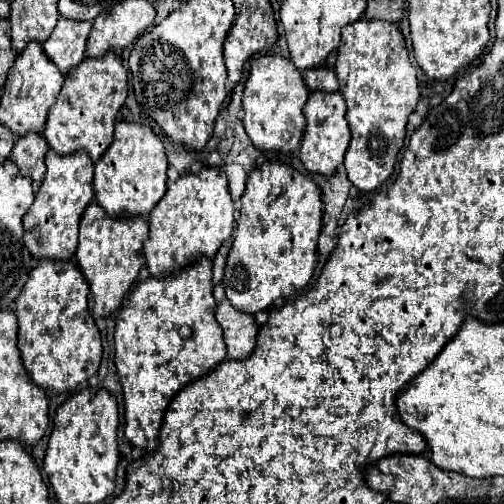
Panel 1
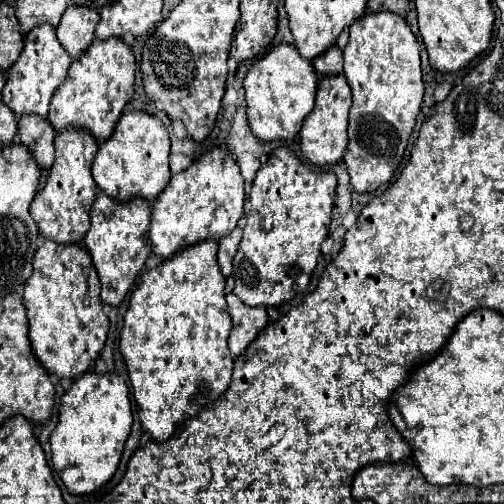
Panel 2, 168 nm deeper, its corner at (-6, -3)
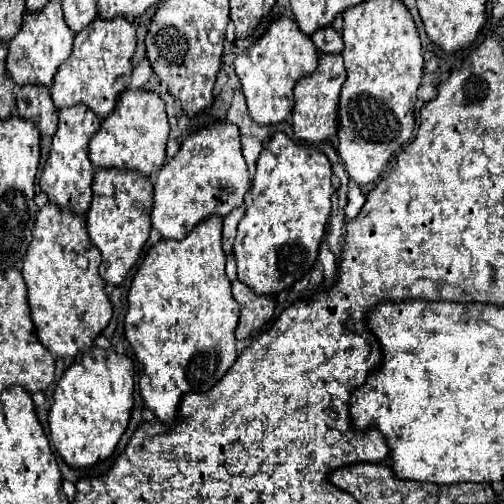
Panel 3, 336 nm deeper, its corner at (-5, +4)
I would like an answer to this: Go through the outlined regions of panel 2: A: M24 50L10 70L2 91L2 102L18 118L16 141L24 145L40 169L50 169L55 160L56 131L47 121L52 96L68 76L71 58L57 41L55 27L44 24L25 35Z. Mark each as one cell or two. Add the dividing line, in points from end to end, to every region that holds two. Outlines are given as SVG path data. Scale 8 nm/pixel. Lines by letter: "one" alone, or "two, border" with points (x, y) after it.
A: two, border (18, 118), (23, 114), (35, 114), (46, 119)

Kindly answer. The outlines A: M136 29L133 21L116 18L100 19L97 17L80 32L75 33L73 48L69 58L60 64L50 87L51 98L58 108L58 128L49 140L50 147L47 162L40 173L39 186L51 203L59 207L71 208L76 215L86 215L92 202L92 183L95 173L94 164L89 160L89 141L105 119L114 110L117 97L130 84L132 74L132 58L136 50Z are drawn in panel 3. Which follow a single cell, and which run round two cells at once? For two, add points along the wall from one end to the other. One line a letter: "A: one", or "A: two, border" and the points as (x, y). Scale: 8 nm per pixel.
A: two, border (58, 110), (61, 107), (74, 103), (84, 103), (102, 118)

